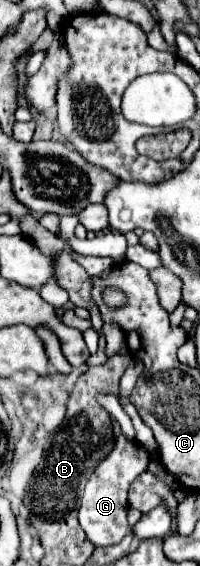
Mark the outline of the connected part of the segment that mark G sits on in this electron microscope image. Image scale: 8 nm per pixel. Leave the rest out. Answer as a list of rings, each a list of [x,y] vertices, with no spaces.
[[[124,434],[116,438],[116,444],[112,452],[96,466],[94,474],[90,476],[84,496],[82,496],[82,506],[80,506],[80,526],[86,532],[86,536],[94,542],[94,546],[110,546],[118,544],[130,530],[130,524],[126,520],[128,512],[128,488],[130,484],[148,468],[150,454],[148,450],[136,442],[128,440]]]

